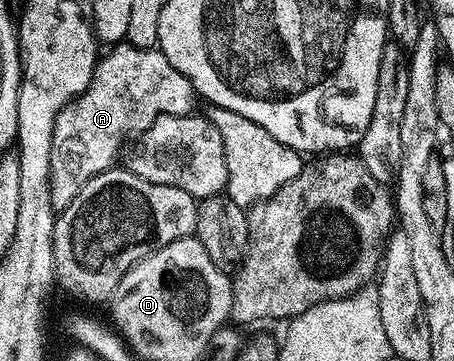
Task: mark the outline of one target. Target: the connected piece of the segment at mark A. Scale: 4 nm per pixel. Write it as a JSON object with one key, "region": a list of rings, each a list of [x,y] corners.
{"region":[[[124,41],[116,44],[112,49],[100,56],[97,67],[93,70],[91,81],[87,89],[81,95],[75,96],[55,117],[55,129],[53,130],[53,144],[51,145],[51,173],[49,174],[49,188],[51,189],[51,205],[54,212],[65,210],[71,201],[99,173],[110,170],[117,159],[117,154],[126,146],[125,134],[128,131],[140,133],[146,131],[160,115],[187,115],[194,110],[193,99],[195,92],[191,81],[179,73],[167,61],[165,54],[160,49],[144,51],[138,47],[132,47]]]}

